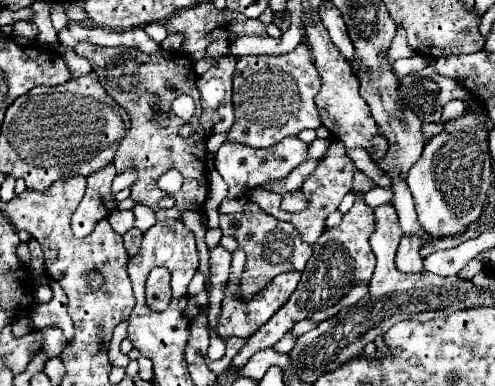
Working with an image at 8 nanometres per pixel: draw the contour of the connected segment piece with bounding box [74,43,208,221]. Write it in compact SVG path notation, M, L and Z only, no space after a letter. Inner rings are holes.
M78 43L74 51L80 57L86 57L92 65L92 71L98 73L100 83L104 91L120 105L124 111L130 115L132 127L126 131L126 137L120 141L120 147L114 157L114 167L116 173L122 173L130 165L138 169L138 181L132 185L132 199L136 203L142 203L150 207L156 213L156 219L182 219L184 211L204 211L204 203L208 199L208 175L206 175L206 133L200 125L200 113L196 107L194 117L190 119L194 127L194 135L188 139L182 139L178 135L180 127L184 121L176 117L170 111L170 105L176 97L180 95L190 95L196 97L196 75L190 65L190 61L178 53L178 51L164 51L158 49L154 55L146 55L144 51L138 51L136 47L96 47L90 43ZM166 83L174 83L176 89L168 89ZM160 113L168 113L170 125L168 127L158 127L154 123L154 117ZM168 169L178 169L184 177L182 189L174 195L176 197L176 207L174 209L160 209L158 201L164 197L164 193L158 189L158 179L168 171Z

